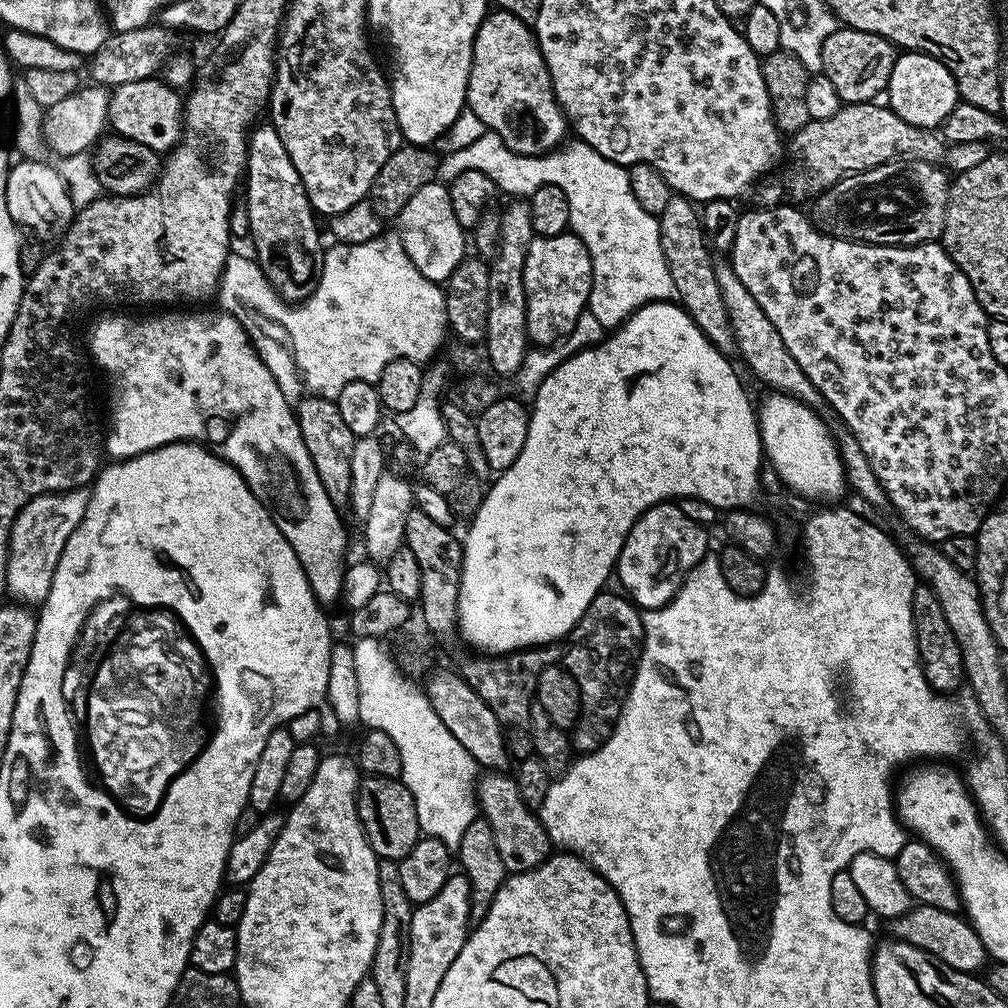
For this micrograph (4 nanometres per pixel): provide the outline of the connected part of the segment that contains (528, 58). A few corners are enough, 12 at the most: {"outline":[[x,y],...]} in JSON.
{"outline":[[489,11],[466,104],[515,152],[570,128],[533,29]]}

